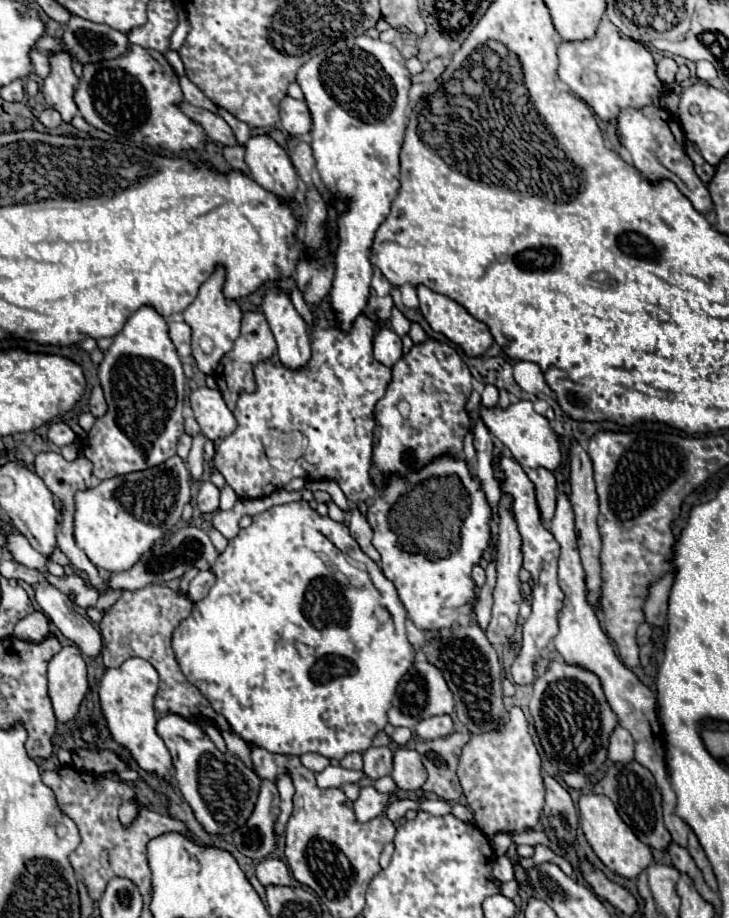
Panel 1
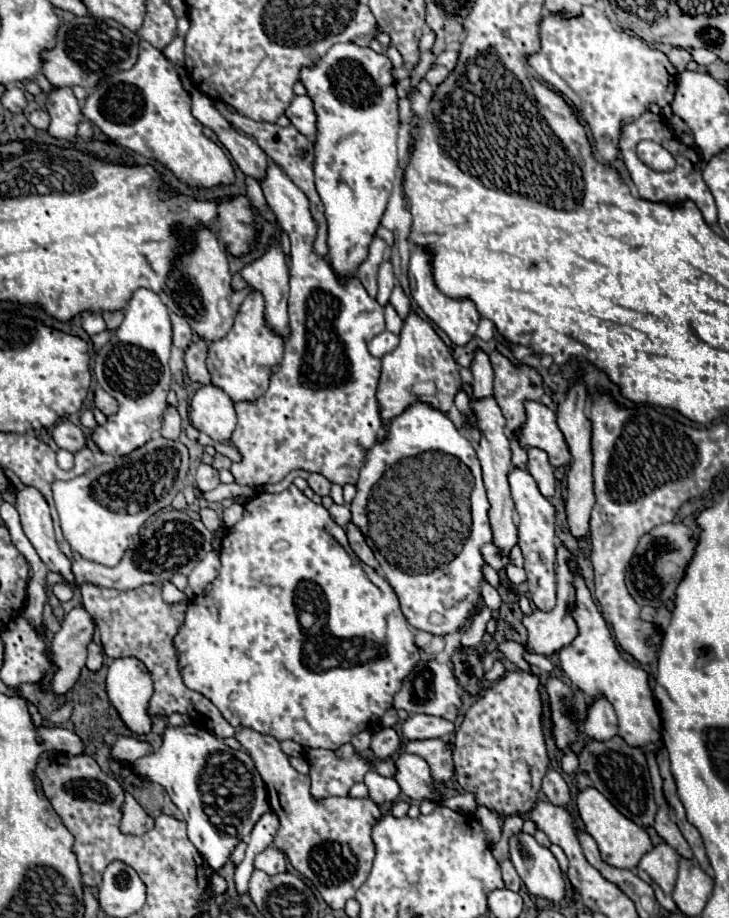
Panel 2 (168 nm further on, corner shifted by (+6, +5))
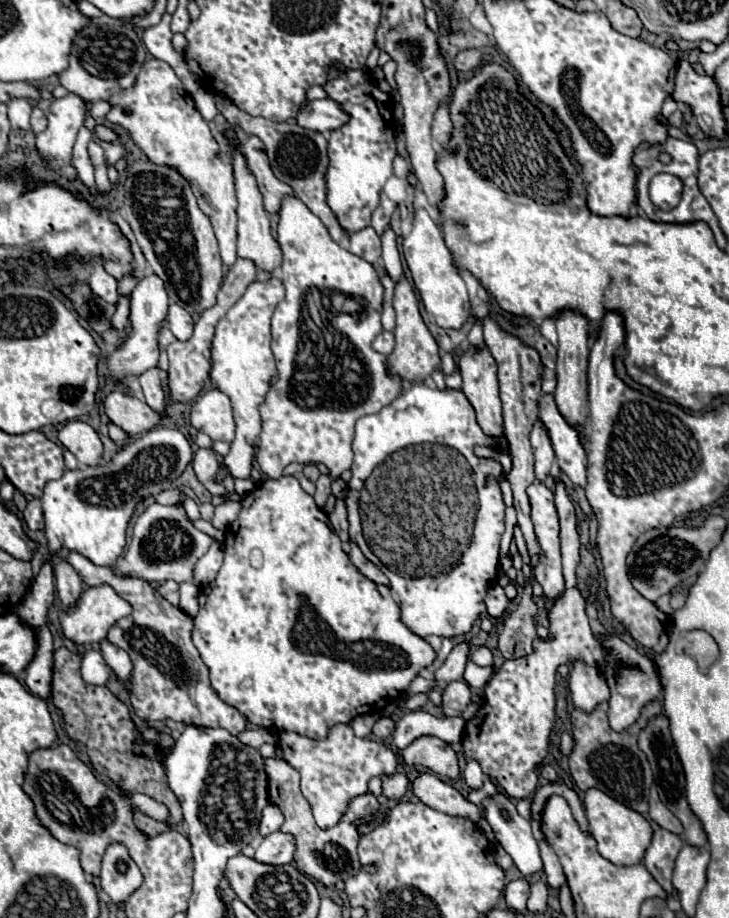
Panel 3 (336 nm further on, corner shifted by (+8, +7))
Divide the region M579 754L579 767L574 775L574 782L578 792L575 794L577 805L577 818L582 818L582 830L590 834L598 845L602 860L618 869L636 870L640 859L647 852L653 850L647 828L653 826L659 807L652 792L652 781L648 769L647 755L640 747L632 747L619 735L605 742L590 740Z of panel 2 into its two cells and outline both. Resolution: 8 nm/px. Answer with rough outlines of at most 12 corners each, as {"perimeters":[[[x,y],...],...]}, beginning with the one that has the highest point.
{"perimeters":[[[590,740],[574,775],[641,828],[655,823],[647,755]],[[596,788],[574,797],[602,860],[636,870],[653,850],[647,830]]]}

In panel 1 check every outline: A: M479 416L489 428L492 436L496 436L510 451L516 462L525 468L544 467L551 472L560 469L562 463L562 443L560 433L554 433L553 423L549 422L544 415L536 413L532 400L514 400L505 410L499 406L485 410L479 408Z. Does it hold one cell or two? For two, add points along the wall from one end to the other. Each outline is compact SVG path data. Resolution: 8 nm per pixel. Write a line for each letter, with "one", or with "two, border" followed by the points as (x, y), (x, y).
A: one

